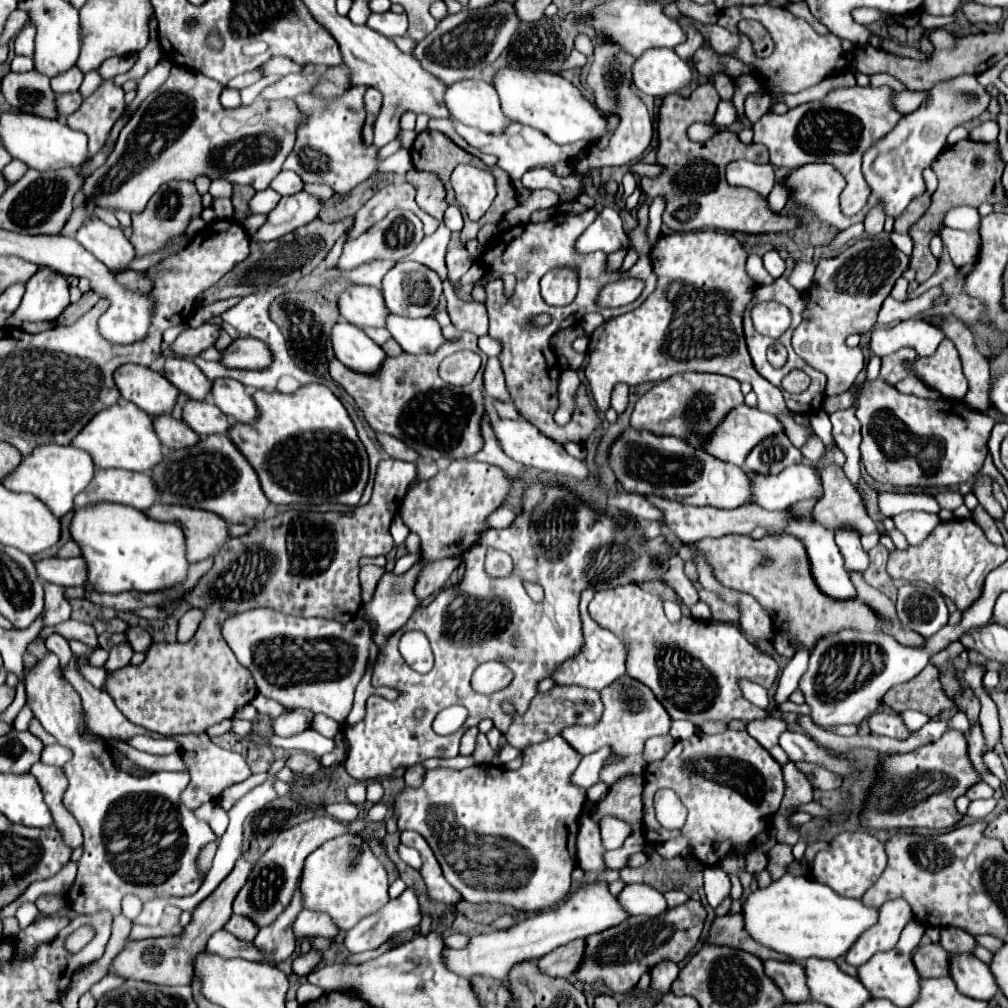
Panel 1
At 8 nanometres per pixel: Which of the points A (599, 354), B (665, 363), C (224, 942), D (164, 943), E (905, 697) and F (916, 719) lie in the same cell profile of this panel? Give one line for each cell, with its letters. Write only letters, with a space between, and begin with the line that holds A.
A B
C
D
E
F

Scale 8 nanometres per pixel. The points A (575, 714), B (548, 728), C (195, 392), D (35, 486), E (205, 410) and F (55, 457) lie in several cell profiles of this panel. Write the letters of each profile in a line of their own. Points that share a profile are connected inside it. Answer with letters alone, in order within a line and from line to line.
A B
C
D F
E

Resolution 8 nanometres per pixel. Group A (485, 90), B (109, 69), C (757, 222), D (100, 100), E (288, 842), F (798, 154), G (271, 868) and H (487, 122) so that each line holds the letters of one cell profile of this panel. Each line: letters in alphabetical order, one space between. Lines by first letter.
A H
B
C
D
E G
F

